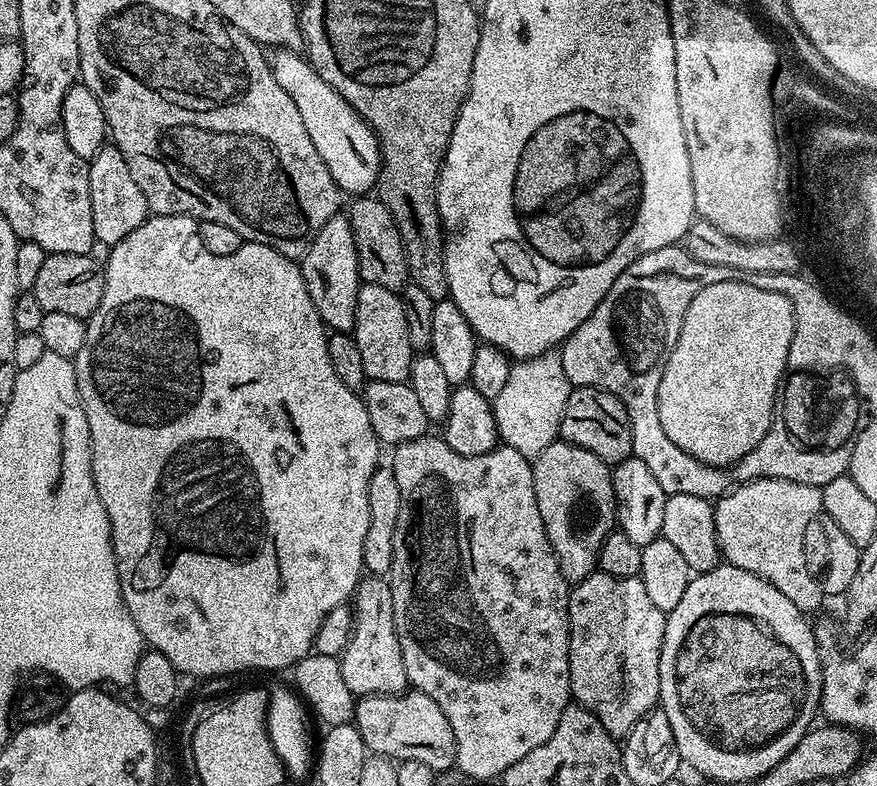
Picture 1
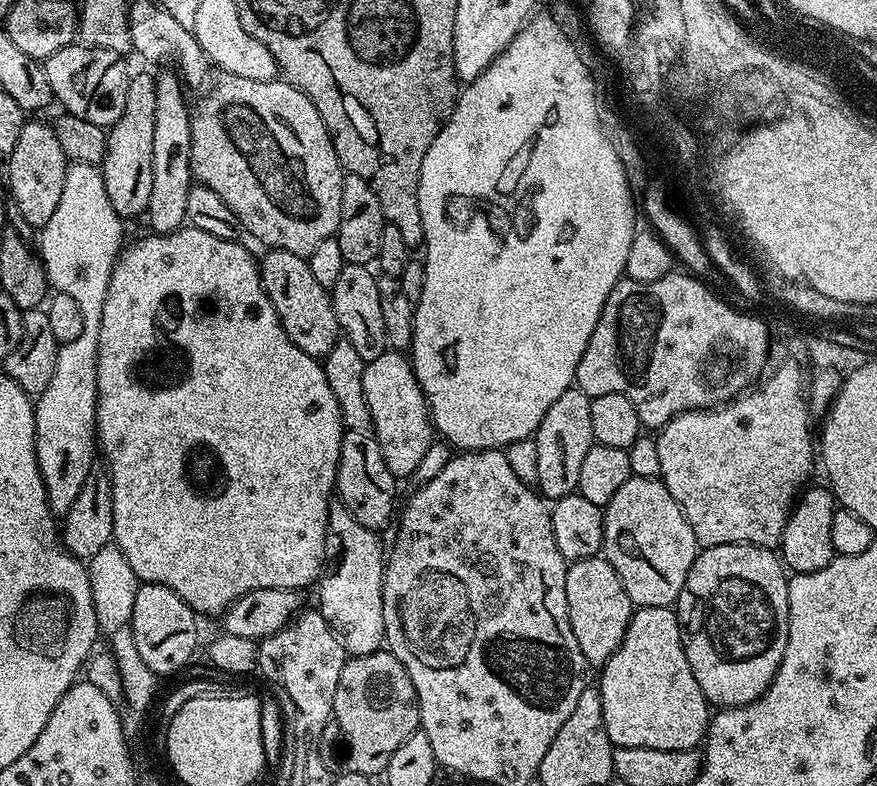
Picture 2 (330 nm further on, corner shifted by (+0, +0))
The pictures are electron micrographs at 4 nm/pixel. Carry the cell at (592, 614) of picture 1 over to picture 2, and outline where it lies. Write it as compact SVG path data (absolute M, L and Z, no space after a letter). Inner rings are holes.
M603 555L569 563L566 574L566 606L570 614L570 630L574 630L574 638L578 638L582 654L589 665L603 666L618 650L634 611L630 594L626 594L626 586L622 586L622 578L618 578L614 566L610 566Z

